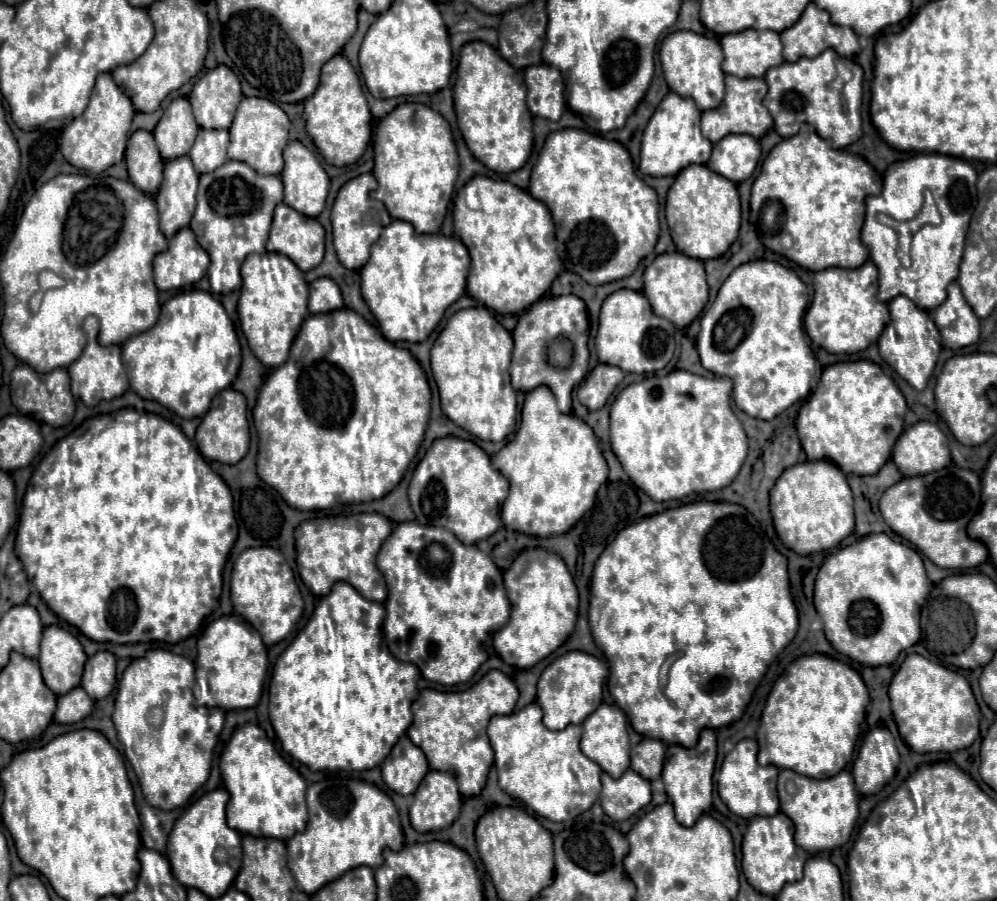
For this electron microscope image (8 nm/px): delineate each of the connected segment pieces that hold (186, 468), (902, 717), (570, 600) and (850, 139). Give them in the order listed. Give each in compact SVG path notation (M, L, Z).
M132 407L118 409L108 415L98 415L86 419L70 435L60 439L52 451L40 461L32 475L32 485L28 487L22 503L20 525L16 535L16 555L20 557L28 579L34 583L46 605L70 625L78 627L92 641L112 641L112 643L178 643L202 627L204 619L216 609L222 592L222 569L226 557L236 541L238 525L234 517L234 501L224 479L212 471L198 449L188 441L182 429L160 415L140 413Z
M912 653L904 659L888 687L888 695L898 731L916 753L954 753L970 747L980 733L980 709L966 677L922 655Z
M536 547L524 549L504 571L504 587L512 605L510 621L494 633L494 649L504 663L530 669L556 651L572 633L578 616L578 591L560 555Z
M826 49L818 57L802 57L796 63L784 61L782 65L770 67L766 71L764 81L768 83L768 93L764 97L764 105L774 119L774 129L778 135L792 137L798 133L798 125L806 121L822 139L828 139L836 149L844 149L860 139L861 121L852 123L842 105L843 86L853 75L844 65L844 59L847 58L839 56L832 49Z

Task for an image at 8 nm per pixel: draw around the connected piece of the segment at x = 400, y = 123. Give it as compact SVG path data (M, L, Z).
M402 103L378 125L374 141L374 177L378 181L376 199L380 199L392 219L404 219L416 227L416 231L438 233L452 199L454 181L458 177L458 153L452 141L448 121L424 103Z

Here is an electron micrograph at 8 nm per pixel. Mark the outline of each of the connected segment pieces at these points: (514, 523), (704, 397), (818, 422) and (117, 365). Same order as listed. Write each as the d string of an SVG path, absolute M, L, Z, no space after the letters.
M546 385L526 393L520 429L516 431L514 439L492 457L492 465L510 481L510 493L502 505L502 523L514 531L538 537L566 533L594 505L596 491L608 477L608 465L598 447L594 431L576 415L560 413L556 399Z
M682 369L622 389L610 407L610 443L632 483L654 501L730 485L748 451L742 423L730 407L730 393L732 379L708 379Z
M846 361L828 365L820 377L818 387L806 399L798 411L796 431L808 459L828 459L836 463L844 473L874 475L892 453L892 447L902 433L906 415L906 401L898 385L872 361Z
M92 329L86 333L88 343L82 351L82 355L68 367L70 379L72 379L72 393L74 397L82 399L88 407L94 407L102 399L114 399L120 397L128 389L128 377L120 359L120 347L118 345L100 345L98 341L98 329Z

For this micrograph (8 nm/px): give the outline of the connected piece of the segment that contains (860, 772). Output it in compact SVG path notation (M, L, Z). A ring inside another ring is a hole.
M886 727L872 729L858 751L852 767L856 789L860 795L878 793L896 773L900 755L894 745L894 737Z

